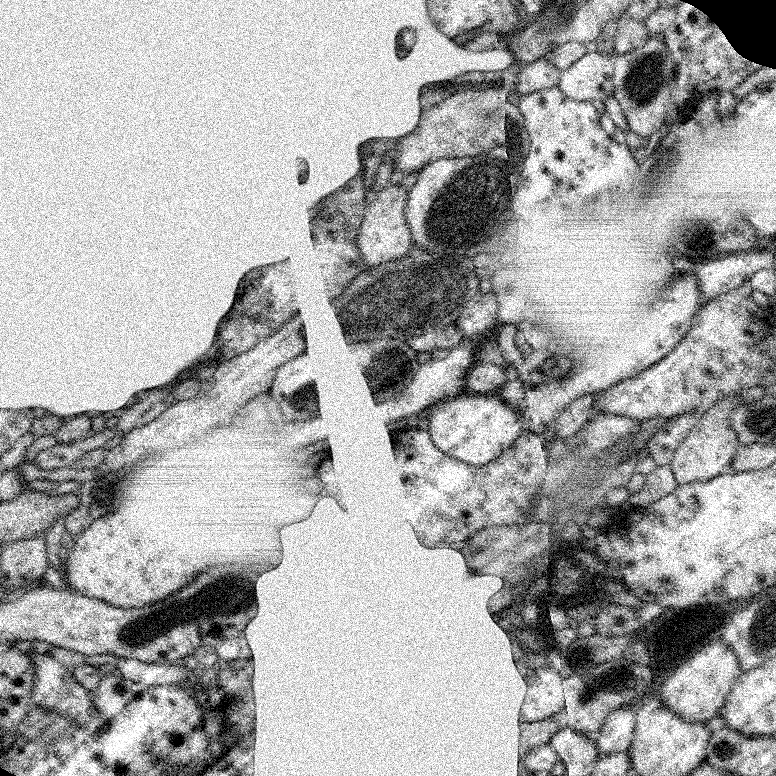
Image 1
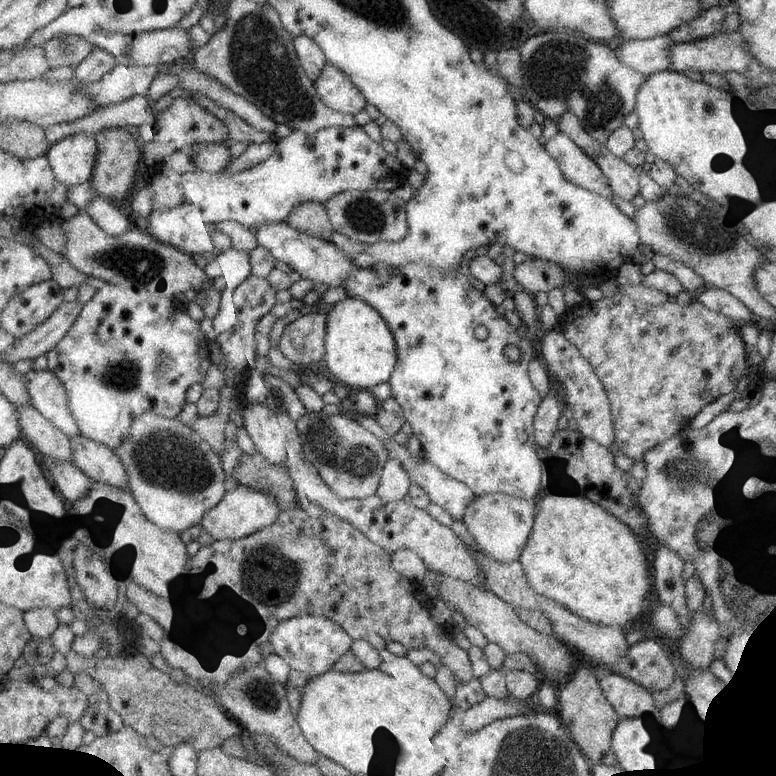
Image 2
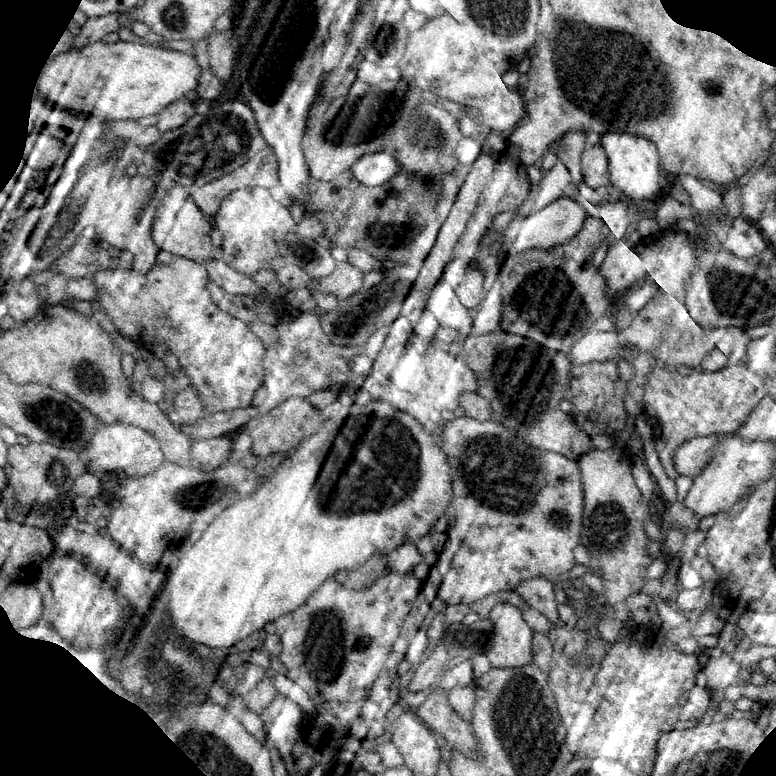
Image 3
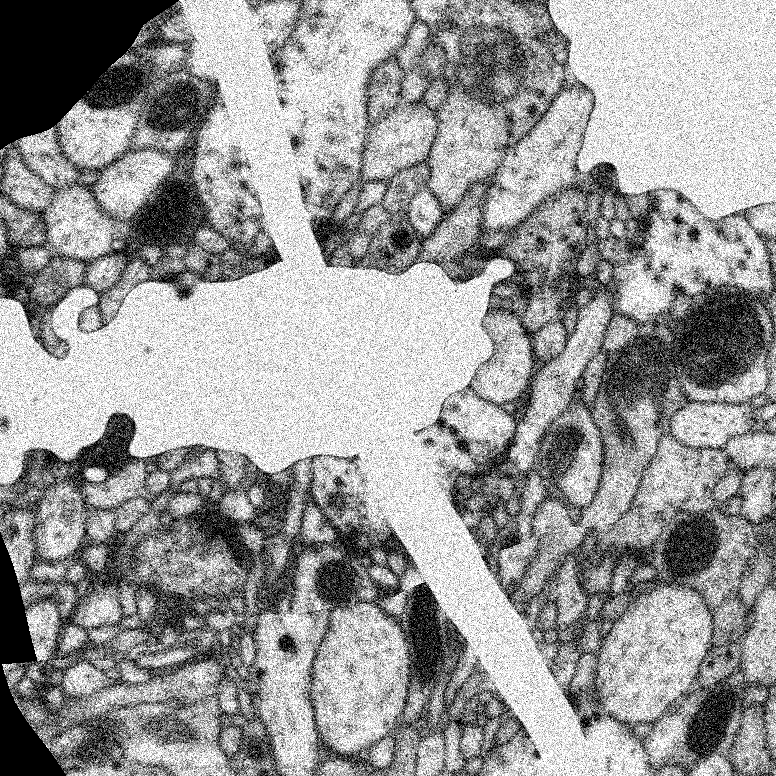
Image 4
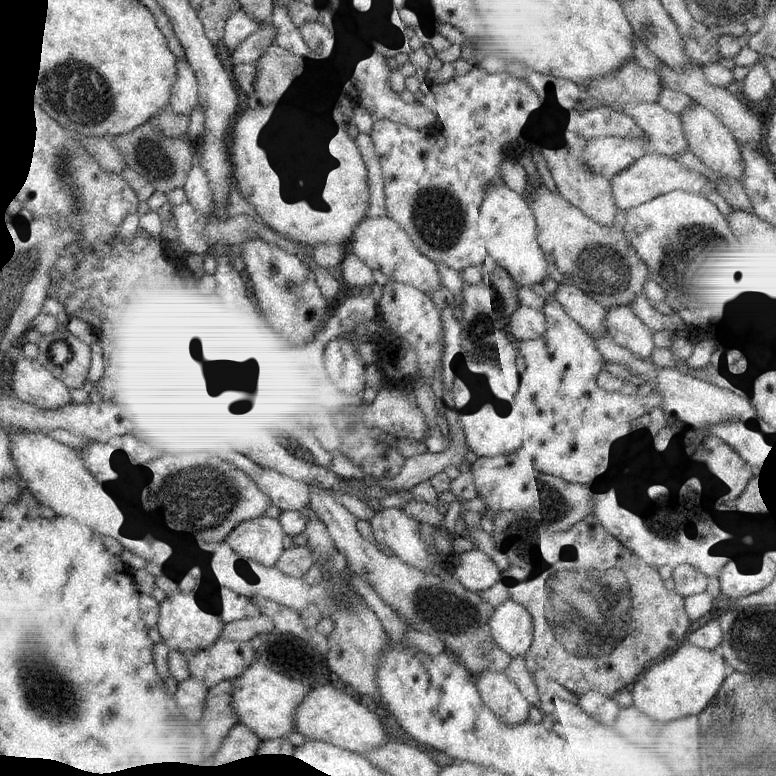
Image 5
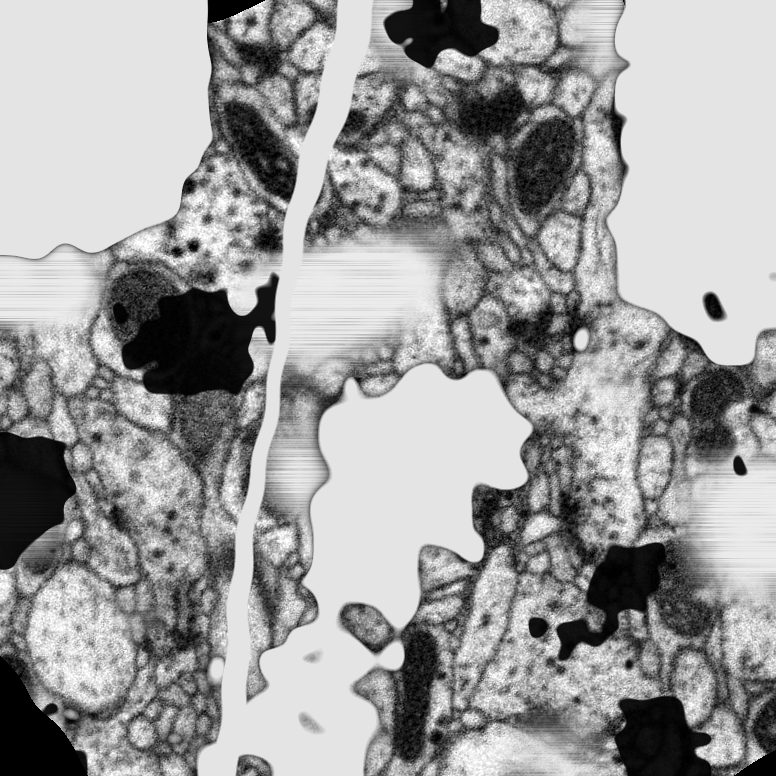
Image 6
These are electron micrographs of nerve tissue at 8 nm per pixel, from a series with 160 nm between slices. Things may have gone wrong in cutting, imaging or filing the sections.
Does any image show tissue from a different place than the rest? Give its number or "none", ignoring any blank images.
3

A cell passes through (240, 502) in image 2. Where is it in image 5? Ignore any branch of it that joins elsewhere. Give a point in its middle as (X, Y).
(653, 173)

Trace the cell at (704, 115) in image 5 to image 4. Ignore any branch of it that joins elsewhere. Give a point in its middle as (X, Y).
(755, 489)

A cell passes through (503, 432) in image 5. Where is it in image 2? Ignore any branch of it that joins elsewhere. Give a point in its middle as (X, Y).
(361, 352)

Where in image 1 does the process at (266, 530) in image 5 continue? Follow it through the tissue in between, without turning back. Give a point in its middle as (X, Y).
(542, 694)

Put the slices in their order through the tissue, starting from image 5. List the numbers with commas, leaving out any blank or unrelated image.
5, 4, 1, 6, 2

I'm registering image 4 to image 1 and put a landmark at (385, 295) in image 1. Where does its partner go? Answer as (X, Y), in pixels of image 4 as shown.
(638, 433)

